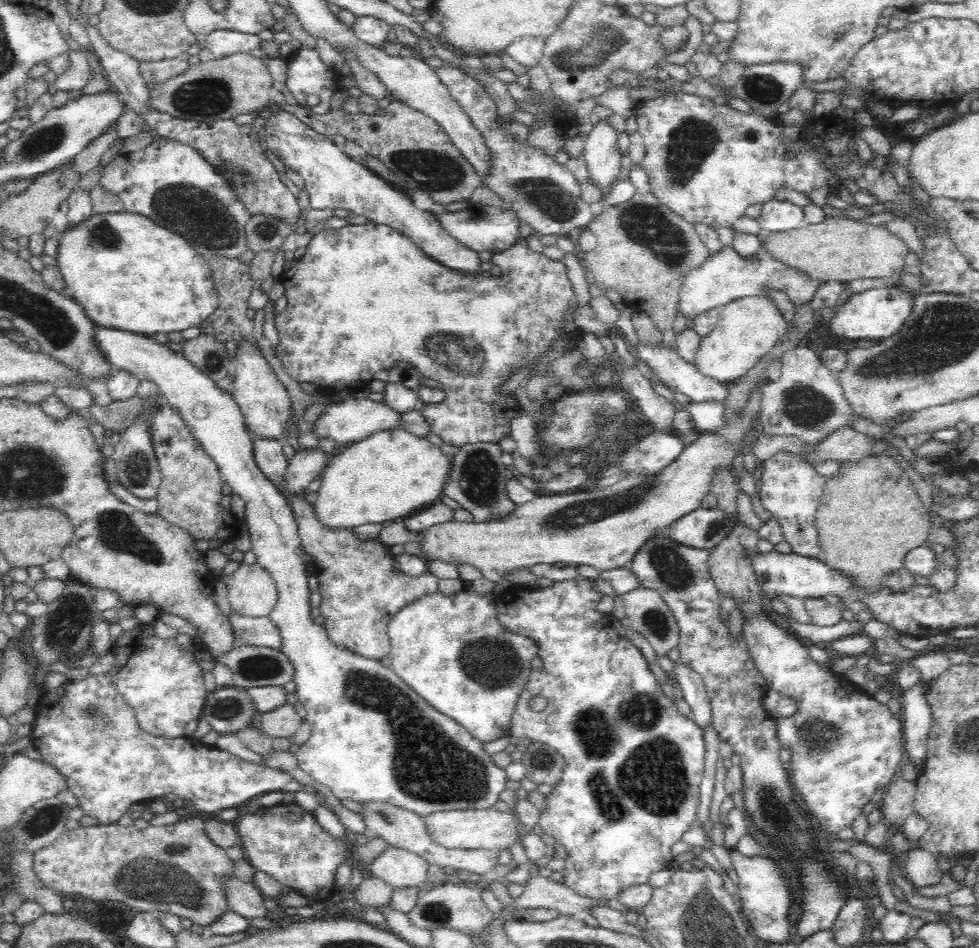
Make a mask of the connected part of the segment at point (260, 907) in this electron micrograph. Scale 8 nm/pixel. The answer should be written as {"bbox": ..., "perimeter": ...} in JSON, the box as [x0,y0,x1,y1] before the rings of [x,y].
{"bbox":[223,874,266,919],"perimeter":[[[232,874],[225,877],[223,888],[228,910],[247,919],[266,916],[264,896],[252,883],[243,882]]]}

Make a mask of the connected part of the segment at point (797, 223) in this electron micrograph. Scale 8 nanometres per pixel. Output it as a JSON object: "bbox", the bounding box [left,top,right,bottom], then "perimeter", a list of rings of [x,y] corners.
{"bbox":[757,196,807,233],"perimeter":[[[779,196],[763,203],[757,219],[759,228],[768,233],[791,233],[807,225],[804,220],[804,209]]]}

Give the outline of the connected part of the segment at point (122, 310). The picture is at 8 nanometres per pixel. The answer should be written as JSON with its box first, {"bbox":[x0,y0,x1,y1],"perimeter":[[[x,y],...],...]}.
{"bbox":[55,211,219,338],"perimeter":[[[126,211],[92,215],[88,220],[81,222],[74,228],[63,232],[62,240],[59,244],[57,258],[55,260],[59,266],[60,272],[64,277],[65,287],[63,292],[68,298],[76,301],[90,318],[92,323],[97,324],[103,330],[120,330],[121,332],[132,332],[148,338],[153,338],[158,333],[172,334],[172,332],[181,333],[182,331],[199,327],[208,320],[208,317],[216,310],[219,303],[215,284],[211,275],[209,262],[205,261],[195,248],[183,237],[175,232],[170,232],[167,228],[154,224],[152,219],[146,216],[140,216],[136,213]]]}

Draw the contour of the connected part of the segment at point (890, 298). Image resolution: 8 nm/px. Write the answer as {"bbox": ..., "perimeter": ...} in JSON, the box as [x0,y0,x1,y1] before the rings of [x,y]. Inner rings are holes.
{"bbox":[830,284,914,340],"perimeter":[[[877,284],[873,289],[853,294],[835,310],[830,321],[832,334],[846,340],[884,340],[896,335],[912,310],[914,295],[893,287]]]}

